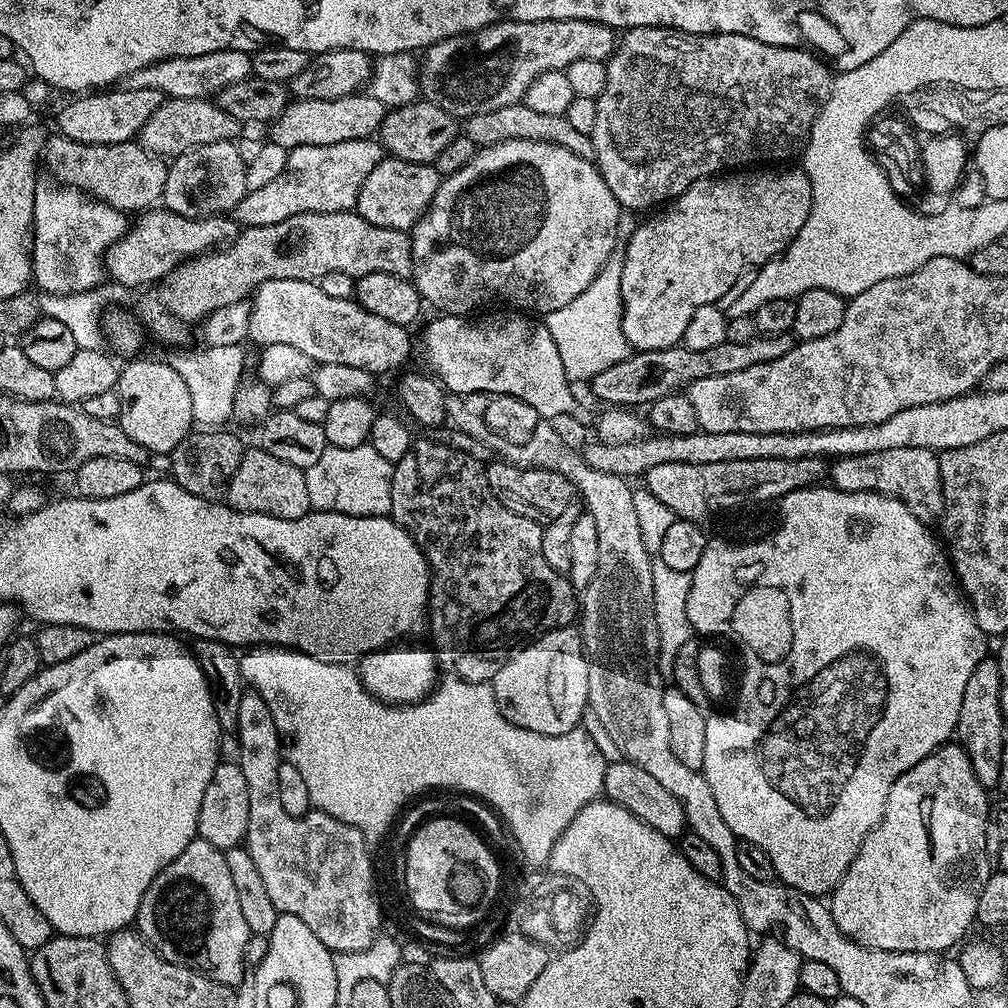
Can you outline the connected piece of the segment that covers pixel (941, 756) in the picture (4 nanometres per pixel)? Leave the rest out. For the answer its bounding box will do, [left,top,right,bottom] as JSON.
[830,742,994,953]

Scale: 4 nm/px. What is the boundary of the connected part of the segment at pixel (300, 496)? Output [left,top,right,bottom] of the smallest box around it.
[226,447,313,520]

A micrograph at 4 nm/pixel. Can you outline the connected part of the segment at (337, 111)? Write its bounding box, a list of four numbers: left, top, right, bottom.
[270,90,390,149]

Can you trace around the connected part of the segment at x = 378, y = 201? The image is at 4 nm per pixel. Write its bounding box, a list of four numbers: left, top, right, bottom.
[354,158,441,232]

